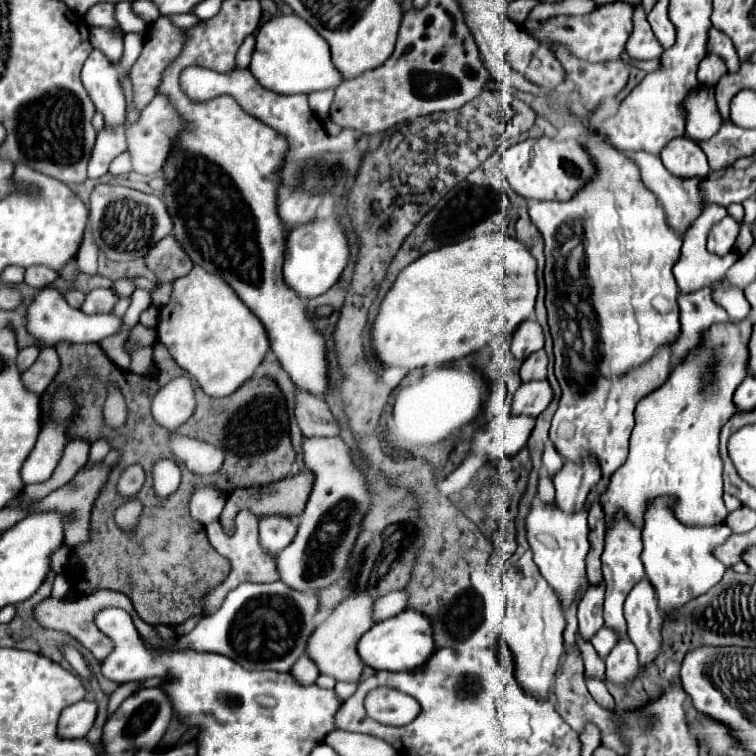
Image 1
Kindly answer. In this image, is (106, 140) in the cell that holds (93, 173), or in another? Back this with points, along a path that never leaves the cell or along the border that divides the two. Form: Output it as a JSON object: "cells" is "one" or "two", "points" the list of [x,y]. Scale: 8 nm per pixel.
{"cells":"one","points":[[95,170]]}

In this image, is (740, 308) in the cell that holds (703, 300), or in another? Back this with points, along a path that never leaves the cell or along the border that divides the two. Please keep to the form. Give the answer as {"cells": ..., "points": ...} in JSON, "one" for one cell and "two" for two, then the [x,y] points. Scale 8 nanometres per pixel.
{"cells":"two","points":[[711,286],[713,289],[713,299],[716,299],[716,302],[725,308],[725,311],[727,311],[731,318],[731,322]]}

